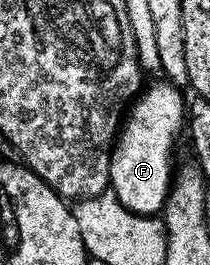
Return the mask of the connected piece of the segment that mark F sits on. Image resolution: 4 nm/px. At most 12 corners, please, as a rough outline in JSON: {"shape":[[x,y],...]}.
{"shape":[[162,83],[132,102],[109,155],[109,183],[132,213],[157,215],[187,121]]}

